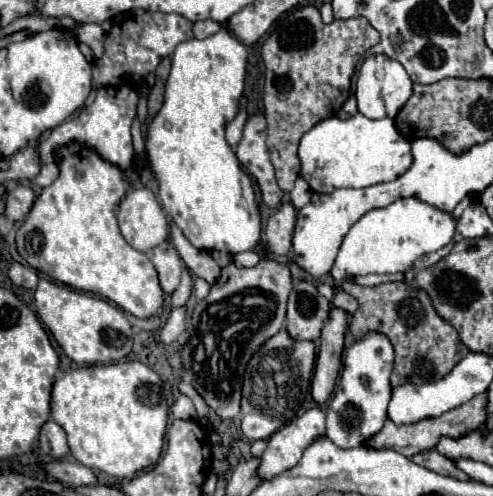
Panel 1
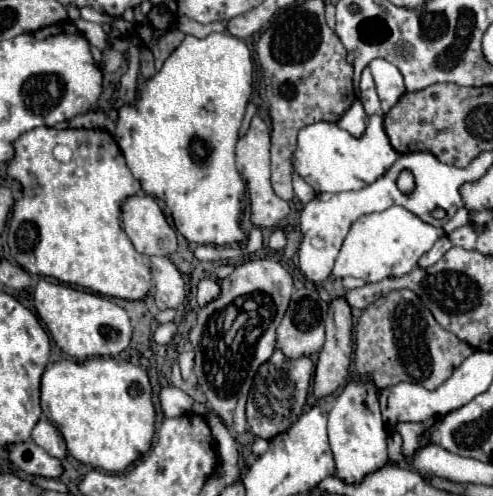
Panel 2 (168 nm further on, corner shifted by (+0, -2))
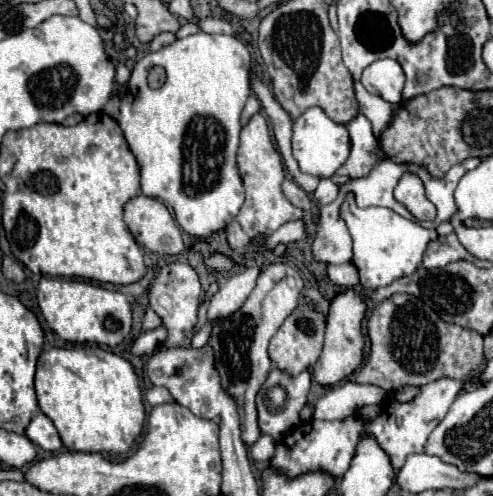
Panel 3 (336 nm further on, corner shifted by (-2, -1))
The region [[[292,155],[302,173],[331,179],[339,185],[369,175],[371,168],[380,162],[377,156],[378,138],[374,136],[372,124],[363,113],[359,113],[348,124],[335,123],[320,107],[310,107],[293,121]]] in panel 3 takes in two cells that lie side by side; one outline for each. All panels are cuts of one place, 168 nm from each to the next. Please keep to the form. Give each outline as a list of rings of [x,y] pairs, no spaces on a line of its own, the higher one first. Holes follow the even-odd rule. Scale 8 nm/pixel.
[[[320,107],[306,109],[292,125],[292,155],[298,162],[300,171],[318,179],[331,179],[339,185],[352,182],[352,178],[348,178],[348,175],[337,174],[338,169],[346,163],[351,153],[352,144],[347,129],[346,124],[335,123],[327,117]]]
[[[358,112],[346,127],[352,144],[351,153],[337,174],[348,175],[352,180],[365,177],[381,160],[377,156],[378,138],[374,136],[372,124],[363,113]]]

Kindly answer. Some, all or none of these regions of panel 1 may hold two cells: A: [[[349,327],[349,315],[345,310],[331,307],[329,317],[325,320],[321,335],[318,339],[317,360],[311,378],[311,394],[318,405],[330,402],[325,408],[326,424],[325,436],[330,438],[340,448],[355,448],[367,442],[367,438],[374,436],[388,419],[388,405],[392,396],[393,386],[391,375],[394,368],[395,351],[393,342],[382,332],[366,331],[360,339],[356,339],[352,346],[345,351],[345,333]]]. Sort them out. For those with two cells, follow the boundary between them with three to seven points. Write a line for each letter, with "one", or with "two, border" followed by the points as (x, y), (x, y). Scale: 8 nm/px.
A: two, border (344, 350), (337, 385), (329, 400)

